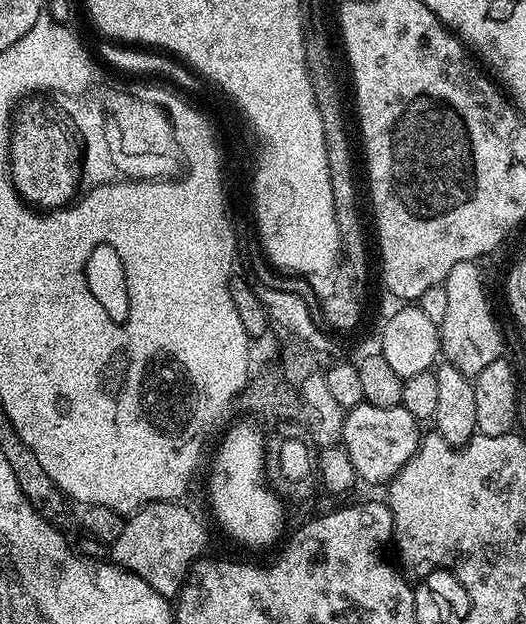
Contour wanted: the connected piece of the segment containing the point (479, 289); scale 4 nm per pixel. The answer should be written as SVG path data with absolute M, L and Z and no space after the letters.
M477 262L452 265L444 284L448 293L448 309L440 325L442 337L441 354L449 366L460 369L460 373L475 376L481 373L492 361L503 358L502 331L498 328L498 319L490 308L490 299L486 296L486 283L482 280L482 271Z

